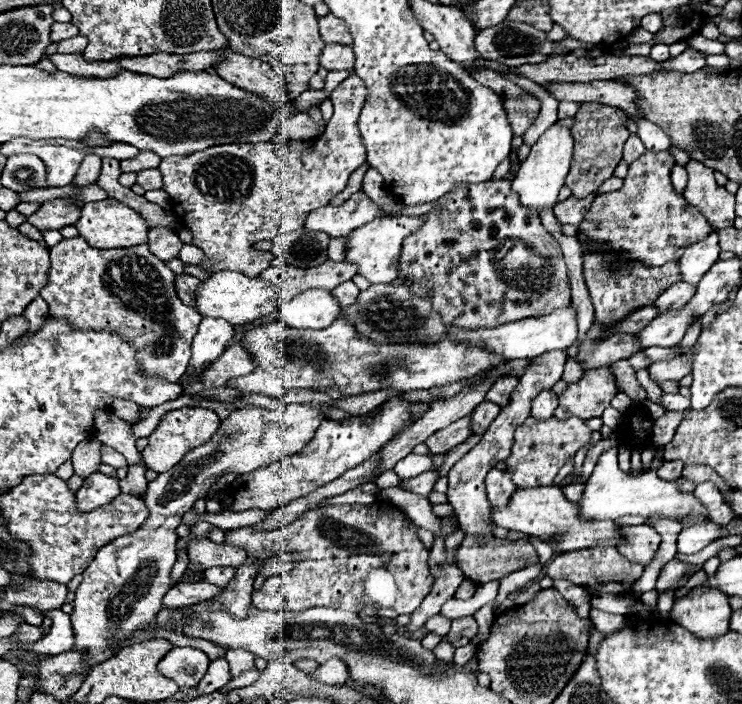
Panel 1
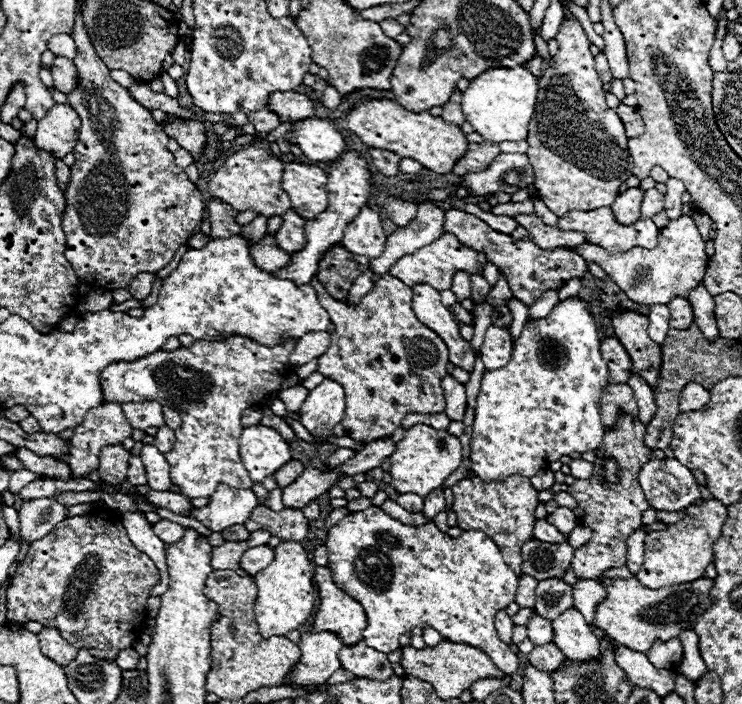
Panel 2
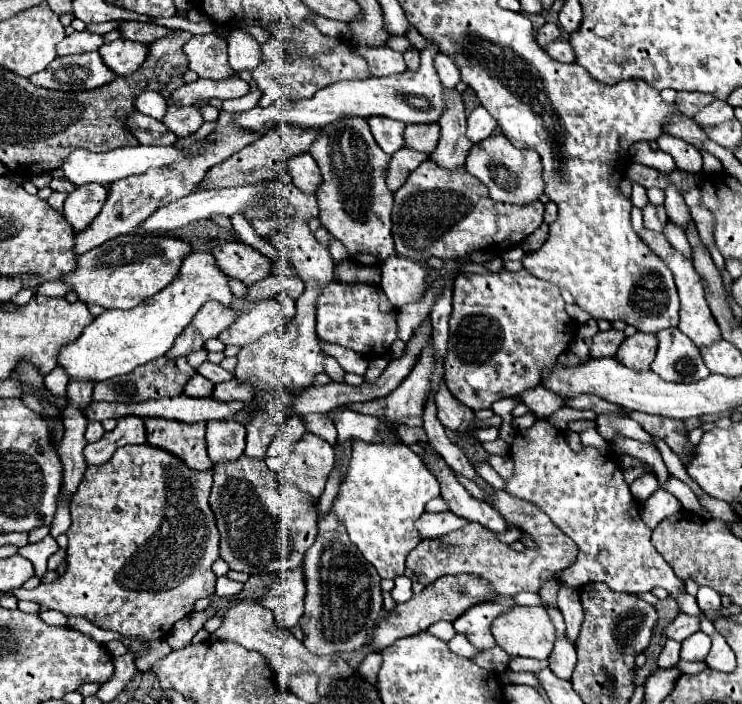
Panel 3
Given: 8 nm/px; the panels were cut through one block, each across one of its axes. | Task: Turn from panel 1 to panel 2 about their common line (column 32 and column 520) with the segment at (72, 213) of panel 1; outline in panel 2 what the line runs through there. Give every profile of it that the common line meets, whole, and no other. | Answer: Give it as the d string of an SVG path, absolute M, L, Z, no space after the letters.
M518 214L514 220L526 228L528 238L536 242L536 246L544 246L544 250L554 248L572 248L584 244L584 234L576 234L574 230L560 230L556 226L544 224L536 214Z

